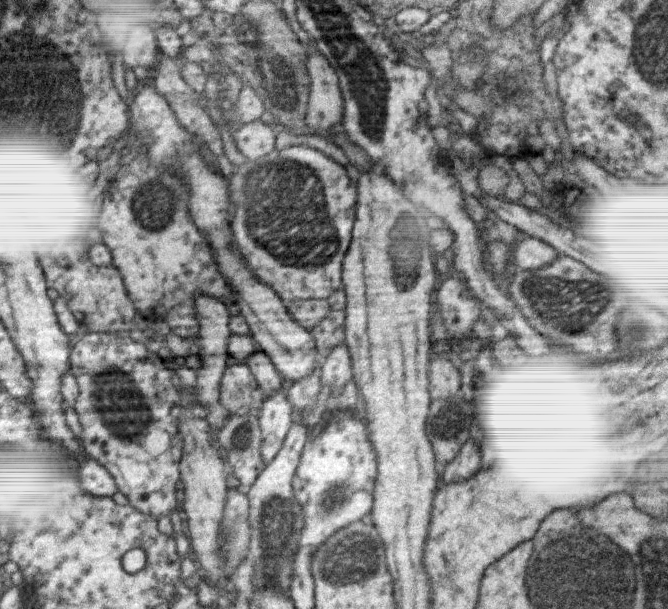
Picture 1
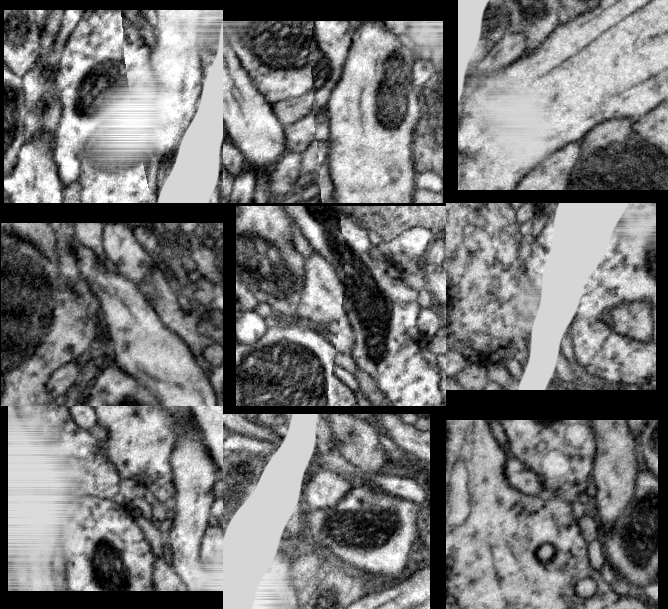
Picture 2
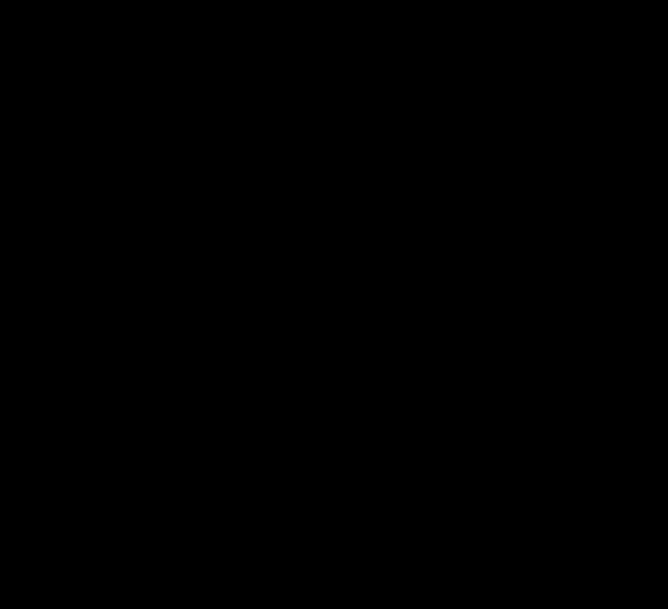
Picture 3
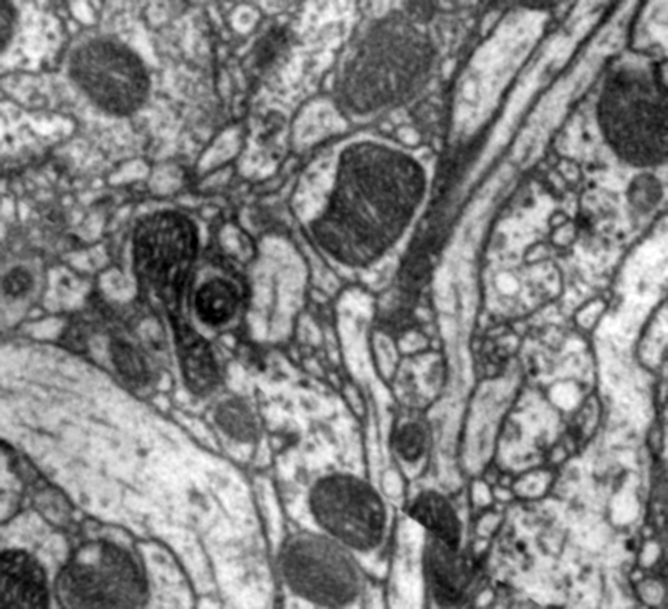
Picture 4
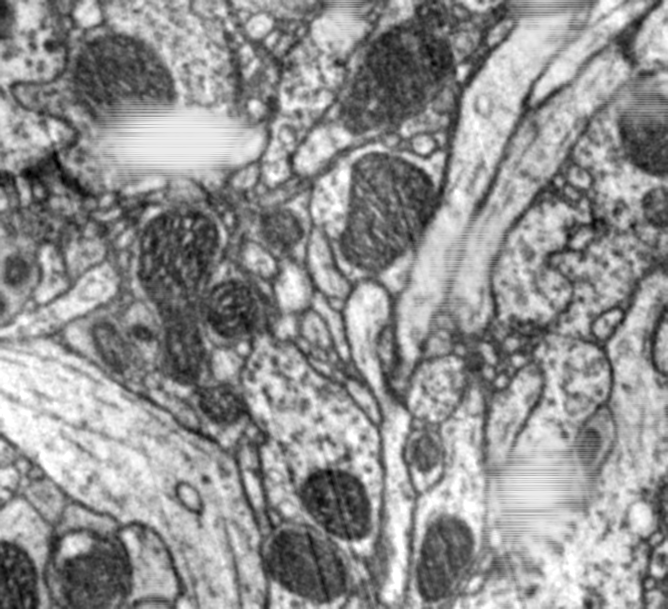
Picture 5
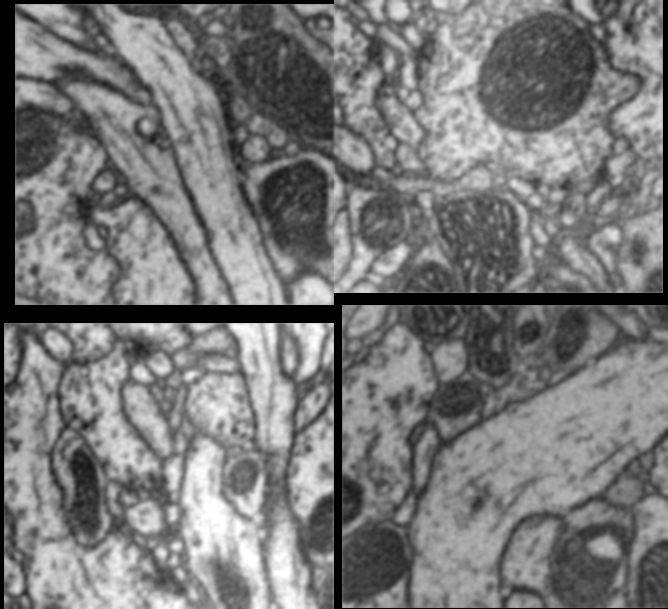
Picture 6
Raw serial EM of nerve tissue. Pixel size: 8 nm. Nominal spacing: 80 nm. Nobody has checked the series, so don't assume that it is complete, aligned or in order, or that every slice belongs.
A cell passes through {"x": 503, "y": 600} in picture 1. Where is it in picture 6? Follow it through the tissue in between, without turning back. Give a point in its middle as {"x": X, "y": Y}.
{"x": 524, "y": 566}

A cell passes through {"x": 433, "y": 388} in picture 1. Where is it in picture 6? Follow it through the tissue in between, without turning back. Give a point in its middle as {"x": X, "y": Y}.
{"x": 448, "y": 359}

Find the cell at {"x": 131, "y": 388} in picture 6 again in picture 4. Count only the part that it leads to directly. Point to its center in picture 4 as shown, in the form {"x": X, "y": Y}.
{"x": 493, "y": 398}

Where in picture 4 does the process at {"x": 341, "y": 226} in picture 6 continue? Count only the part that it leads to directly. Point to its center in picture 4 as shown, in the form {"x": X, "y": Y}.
{"x": 325, "y": 277}

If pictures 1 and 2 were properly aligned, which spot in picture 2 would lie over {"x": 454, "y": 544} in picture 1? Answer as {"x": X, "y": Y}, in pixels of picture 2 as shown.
{"x": 486, "y": 146}

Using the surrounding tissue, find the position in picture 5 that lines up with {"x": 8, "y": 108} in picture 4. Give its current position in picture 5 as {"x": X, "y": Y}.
{"x": 20, "y": 117}

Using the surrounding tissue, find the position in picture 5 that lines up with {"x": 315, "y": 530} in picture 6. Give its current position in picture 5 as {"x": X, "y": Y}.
{"x": 355, "y": 512}

